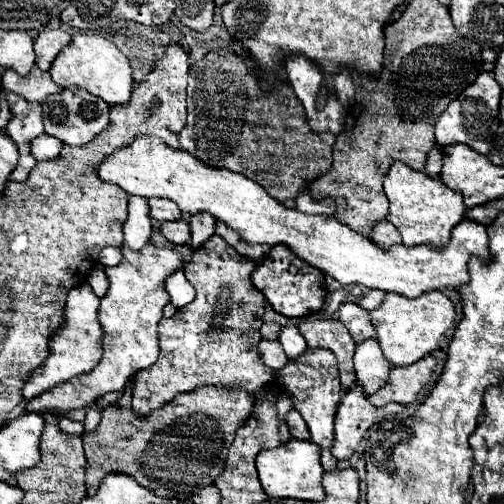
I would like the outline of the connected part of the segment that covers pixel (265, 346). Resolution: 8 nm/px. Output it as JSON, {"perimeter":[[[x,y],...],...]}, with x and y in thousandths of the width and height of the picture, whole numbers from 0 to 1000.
{"perimeter":[[[518,677],[512,692],[522,720],[540,732],[560,732],[571,718],[554,677]]]}

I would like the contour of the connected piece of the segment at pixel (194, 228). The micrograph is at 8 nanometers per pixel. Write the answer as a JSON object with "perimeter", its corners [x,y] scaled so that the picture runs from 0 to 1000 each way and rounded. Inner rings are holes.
{"perimeter":[[[407,419],[379,427],[375,446],[379,446],[379,494],[383,498],[427,462],[427,431],[419,431],[419,423],[407,423]]]}

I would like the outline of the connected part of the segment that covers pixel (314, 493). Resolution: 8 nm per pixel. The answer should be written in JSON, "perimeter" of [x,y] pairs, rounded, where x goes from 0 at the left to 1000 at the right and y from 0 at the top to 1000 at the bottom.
{"perimeter":[[[573,871],[550,891],[522,891],[510,903],[510,938],[526,978],[542,990],[601,990],[601,994],[637,994],[645,986],[637,946],[641,927],[633,915],[633,887],[617,875]]]}

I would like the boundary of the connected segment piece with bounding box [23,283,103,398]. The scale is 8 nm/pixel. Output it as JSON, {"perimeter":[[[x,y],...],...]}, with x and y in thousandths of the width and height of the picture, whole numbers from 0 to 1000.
{"perimeter":[[[173,562],[141,573],[133,589],[133,609],[125,617],[125,645],[117,657],[109,657],[109,665],[97,677],[101,704],[93,708],[93,716],[85,716],[77,732],[62,740],[54,764],[46,768],[48,788],[73,788],[149,744],[177,740],[196,720],[204,700],[204,653],[192,633],[192,617],[196,617],[196,589],[188,589],[188,581],[177,573]]]}

